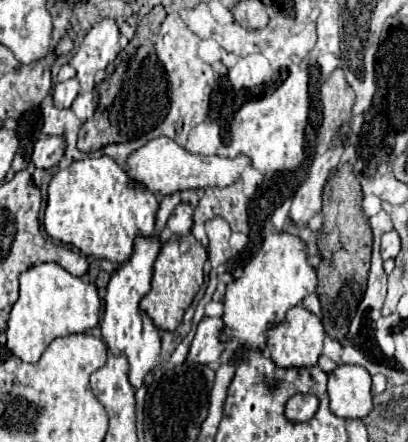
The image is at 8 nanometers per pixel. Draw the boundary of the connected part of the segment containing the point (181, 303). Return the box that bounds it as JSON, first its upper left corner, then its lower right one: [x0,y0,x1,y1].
[140,235,208,331]

